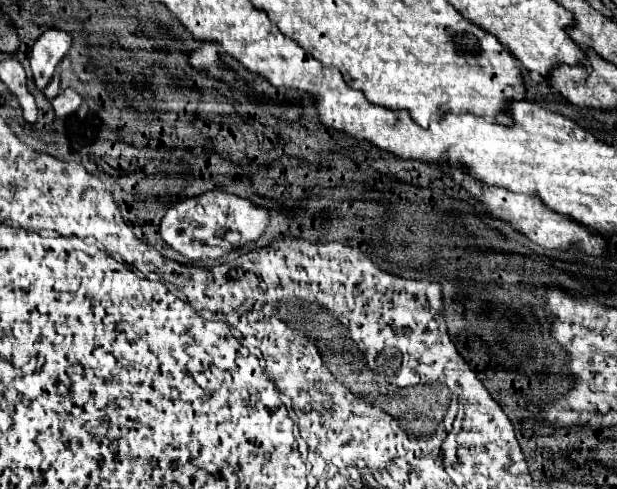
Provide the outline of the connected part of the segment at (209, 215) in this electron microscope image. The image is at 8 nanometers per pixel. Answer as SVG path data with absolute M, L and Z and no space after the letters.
M207 191L201 197L185 199L173 205L159 225L163 241L189 261L219 259L221 255L255 243L269 223L269 213L237 195Z

